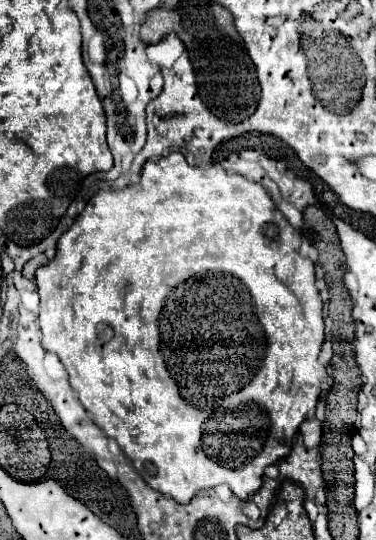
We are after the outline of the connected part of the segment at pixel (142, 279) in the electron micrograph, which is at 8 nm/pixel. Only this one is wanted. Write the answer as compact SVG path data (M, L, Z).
M169 153L167 157L159 157L157 161L147 161L145 167L143 167L143 175L141 175L141 181L137 185L131 185L123 191L99 191L95 193L89 203L85 205L83 213L75 219L73 227L69 231L65 231L59 239L59 245L57 245L57 255L53 261L49 261L45 267L37 269L37 285L39 285L39 297L41 297L41 305L39 305L39 323L41 323L41 331L43 331L43 349L55 353L61 363L65 365L67 373L69 373L69 383L71 387L77 391L79 395L79 401L83 403L83 407L93 415L93 421L97 427L101 427L107 437L115 439L117 445L121 447L121 451L131 459L133 467L137 469L137 473L145 479L145 483L149 483L155 491L163 493L163 495L169 495L171 499L175 499L177 503L189 503L191 497L201 491L201 489L209 489L209 487L217 487L221 483L229 485L231 491L247 501L249 495L257 493L261 483L263 483L263 469L267 465L273 465L277 463L279 459L283 459L285 455L289 455L291 451L291 445L293 445L293 439L299 431L299 425L305 421L305 419L313 419L315 417L315 405L319 401L319 395L321 395L321 383L323 379L327 377L325 373L325 365L319 363L319 353L321 353L321 345L325 341L325 325L323 325L323 301L319 297L319 291L315 287L315 271L313 271L313 261L309 257L303 257L299 253L299 247L301 247L301 235L289 225L289 221L283 217L283 213L277 209L277 205L271 201L271 197L267 195L267 191L255 183L255 181L249 181L241 175L227 175L227 171L221 167L221 165L209 165L209 167L191 167L185 157L181 153Z

